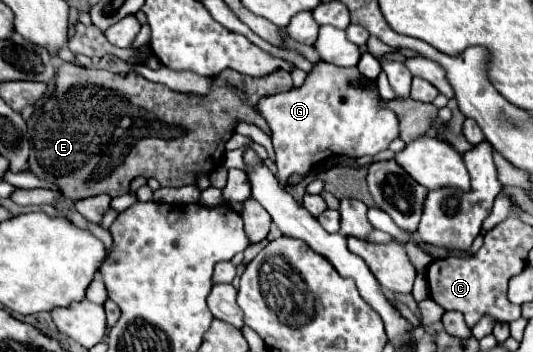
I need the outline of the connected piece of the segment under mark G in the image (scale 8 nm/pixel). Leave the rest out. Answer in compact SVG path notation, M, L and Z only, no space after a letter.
M315 63L313 69L307 73L301 87L293 87L285 93L265 95L255 105L255 111L267 121L271 131L271 141L275 149L275 165L277 165L277 179L279 183L287 183L289 175L301 173L305 175L309 169L319 167L323 161L329 163L329 157L337 155L377 155L379 151L387 149L393 139L399 137L399 119L389 107L381 107L379 89L369 81L365 75L357 71L357 67L337 67L331 63Z

